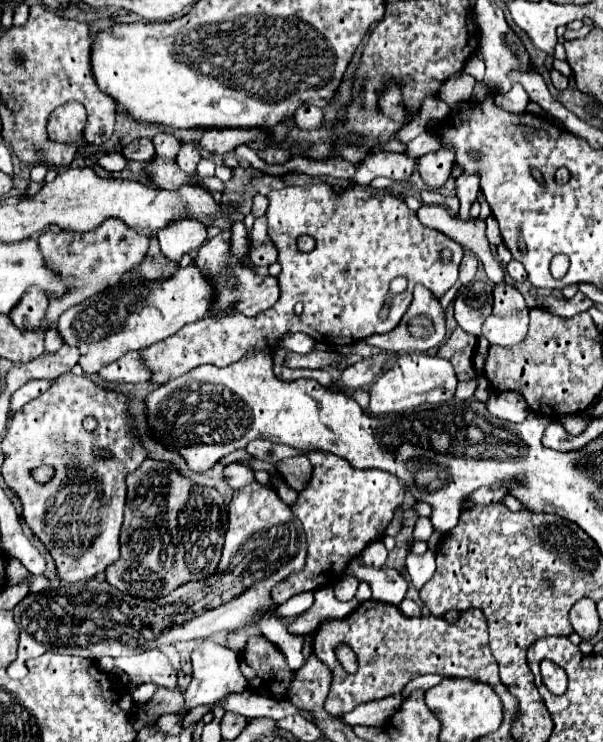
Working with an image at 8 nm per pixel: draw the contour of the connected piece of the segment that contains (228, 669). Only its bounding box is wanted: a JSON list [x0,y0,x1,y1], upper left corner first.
[177,640,249,718]

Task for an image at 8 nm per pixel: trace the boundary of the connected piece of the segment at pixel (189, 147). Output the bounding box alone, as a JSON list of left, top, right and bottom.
[177,144,199,174]

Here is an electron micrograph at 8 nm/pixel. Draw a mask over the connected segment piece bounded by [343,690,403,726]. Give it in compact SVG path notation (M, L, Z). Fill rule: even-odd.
M403 690L381 700L359 704L353 712L343 714L343 718L351 726L383 726L393 716L393 712L401 706L401 702L403 702Z

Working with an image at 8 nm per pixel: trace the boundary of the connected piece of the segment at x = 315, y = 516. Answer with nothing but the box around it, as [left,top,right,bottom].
[291,450,403,570]

